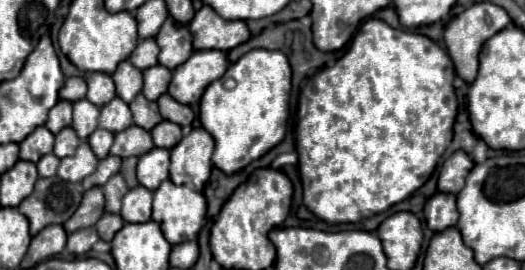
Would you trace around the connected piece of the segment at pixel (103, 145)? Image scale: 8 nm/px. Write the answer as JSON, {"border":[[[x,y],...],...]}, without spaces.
{"border":[[[95,129],[95,133],[91,133],[87,143],[91,145],[93,153],[99,159],[103,159],[103,157],[109,155],[109,149],[111,149],[111,143],[113,143],[113,133],[107,133],[107,129]]]}

